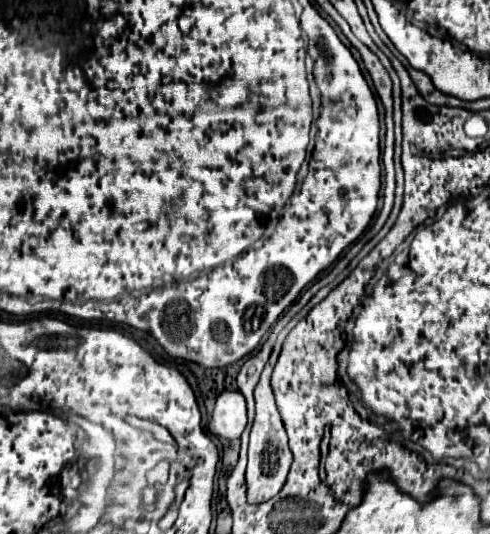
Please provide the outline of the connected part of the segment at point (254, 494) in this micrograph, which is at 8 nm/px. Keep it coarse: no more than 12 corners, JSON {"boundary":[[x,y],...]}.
{"boundary":[[276,344],[254,390],[248,502],[280,492],[292,452],[270,386]]}

